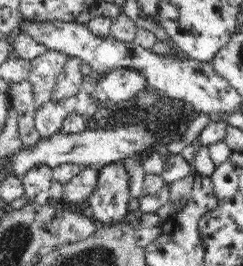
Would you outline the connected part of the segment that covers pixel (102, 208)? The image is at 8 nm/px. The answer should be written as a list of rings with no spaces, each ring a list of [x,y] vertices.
[[[121,162],[100,166],[97,186],[88,199],[88,209],[93,211],[91,218],[104,225],[118,223],[133,204],[128,192],[128,174]]]

